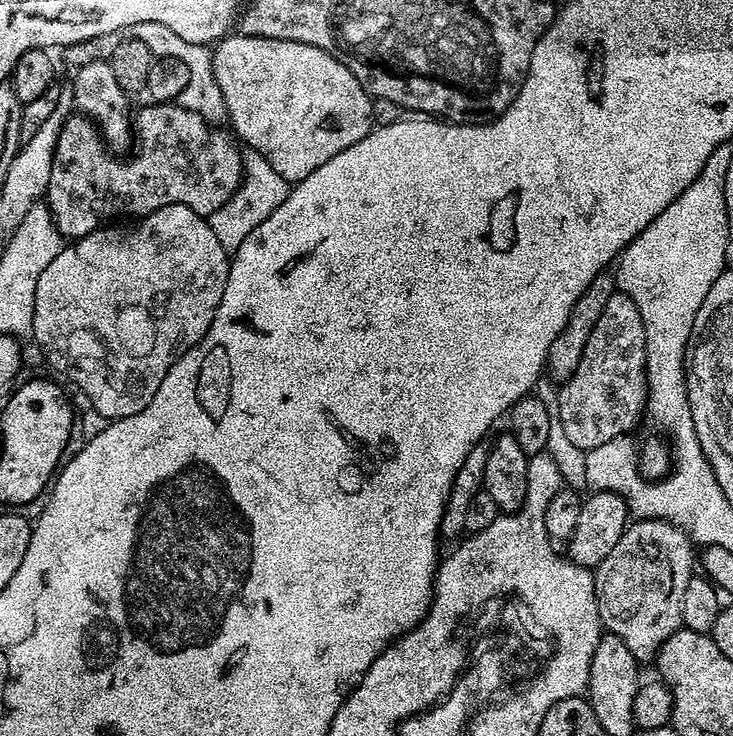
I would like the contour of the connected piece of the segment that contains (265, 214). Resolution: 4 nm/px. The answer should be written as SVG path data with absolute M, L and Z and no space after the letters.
M248 150L243 153L243 158L244 178L240 181L239 190L210 217L214 234L218 234L218 242L222 242L222 246L230 254L235 254L238 246L242 246L242 242L250 238L250 230L254 230L254 226L266 222L266 218L270 218L270 214L274 214L274 210L278 210L278 206L286 202L290 191L289 181L284 180L282 174L278 174L278 170L270 166L270 162L266 162L261 152Z

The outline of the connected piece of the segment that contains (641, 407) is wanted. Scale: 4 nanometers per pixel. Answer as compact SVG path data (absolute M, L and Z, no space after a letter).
M617 290L606 302L586 350L578 362L578 370L559 389L558 428L579 450L602 446L615 436L631 433L643 417L648 403L648 367L646 366L646 330L638 306Z

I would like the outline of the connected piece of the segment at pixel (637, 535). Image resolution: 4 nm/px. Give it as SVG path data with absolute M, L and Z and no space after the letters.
M636 520L629 523L622 538L618 538L618 546L614 546L614 550L610 550L610 554L606 554L604 561L594 570L601 625L611 635L626 642L637 662L651 661L662 645L682 627L682 594L686 591L686 582L690 582L694 574L692 548L694 544L688 533L670 522Z

